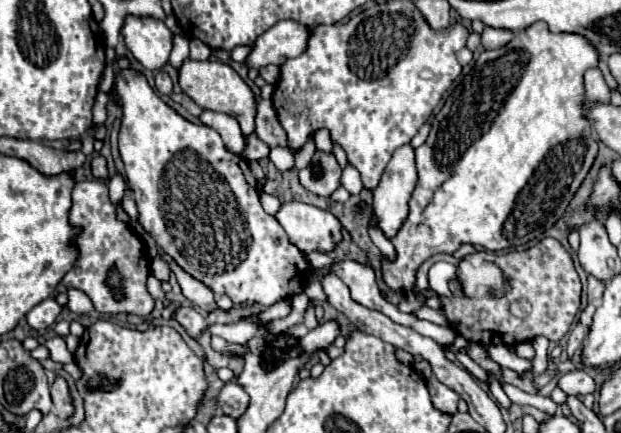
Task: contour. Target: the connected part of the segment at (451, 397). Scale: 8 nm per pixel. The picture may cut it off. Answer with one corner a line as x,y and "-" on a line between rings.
431,380
431,386
433,386
433,392
431,394
431,402
433,406
443,412
443,414
449,414
453,416
457,412
457,400
459,400
459,394
455,394
453,390
447,390
447,386
443,386
441,382
437,380

